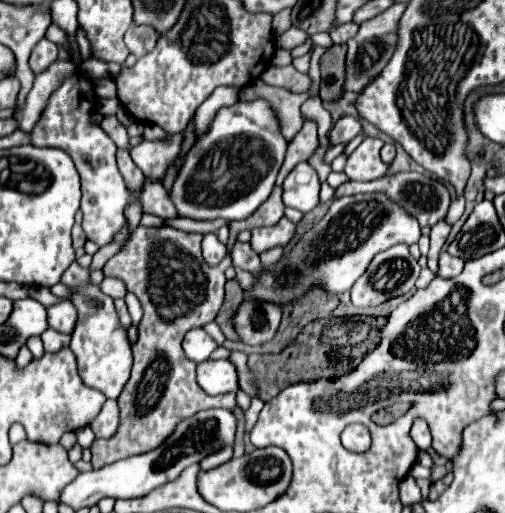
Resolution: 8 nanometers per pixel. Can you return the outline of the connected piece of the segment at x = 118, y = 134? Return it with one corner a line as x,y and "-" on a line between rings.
105,116
103,122
101,122
103,130
107,132
107,136
115,142
117,148
125,148
127,146
127,132
125,132
125,126
117,120
117,116

